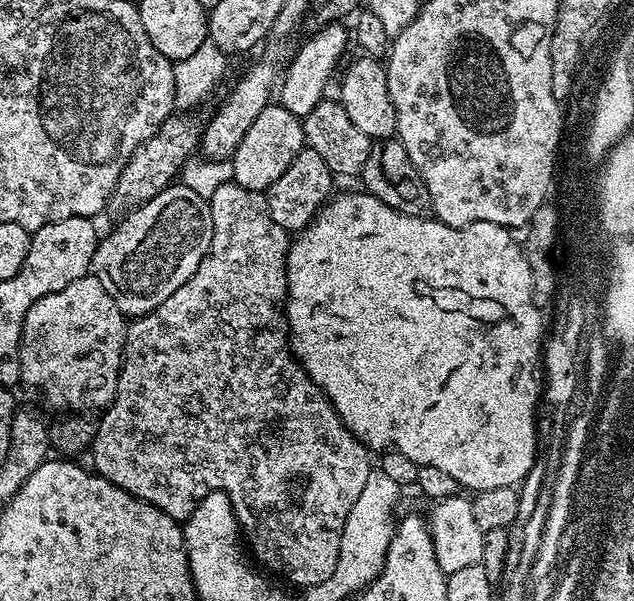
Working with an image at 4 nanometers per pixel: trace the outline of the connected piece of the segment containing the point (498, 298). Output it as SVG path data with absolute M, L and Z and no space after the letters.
M358 190L358 192L341 192L325 201L321 205L321 209L317 212L317 216L307 225L302 232L296 233L292 237L289 253L285 259L285 273L287 274L287 288L285 298L285 319L289 329L289 349L293 351L299 363L303 366L303 370L307 370L307 374L315 382L315 386L319 386L319 390L325 392L325 396L333 403L333 409L339 414L339 418L349 427L351 434L362 444L370 449L380 450L392 449L394 452L405 455L417 465L435 466L439 470L444 470L446 474L451 474L451 478L455 478L455 482L470 493L476 494L486 492L487 490L499 490L499 486L517 486L520 480L528 474L533 468L533 460L537 456L537 426L538 416L537 399L540 401L543 396L543 330L541 334L541 318L542 313L537 311L532 305L531 292L531 272L528 269L527 258L523 251L522 245L513 241L514 233L510 229L505 228L502 224L495 222L475 222L468 224L462 228L452 228L447 226L441 220L436 218L428 218L424 215L408 216L399 210L395 210L391 206L387 206L383 202L379 202L379 198L375 198L369 192Z

